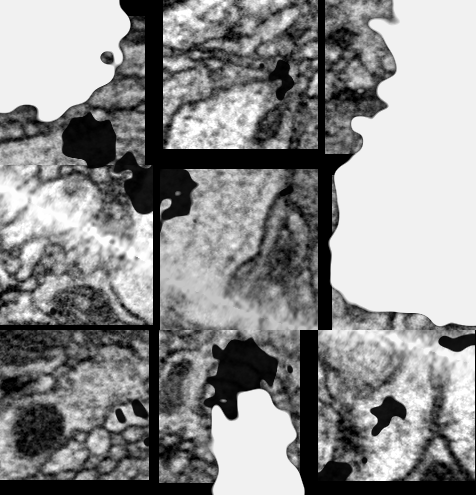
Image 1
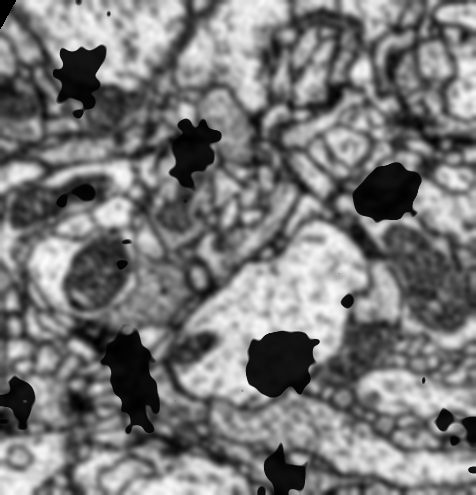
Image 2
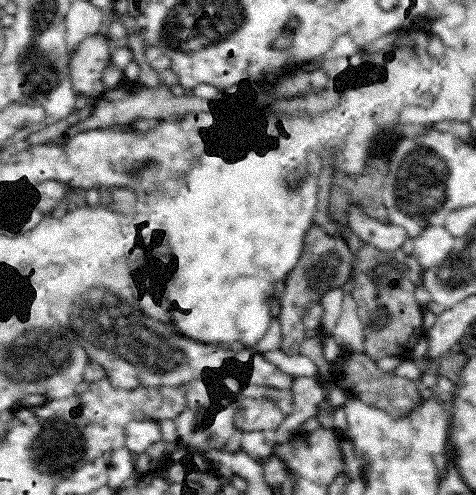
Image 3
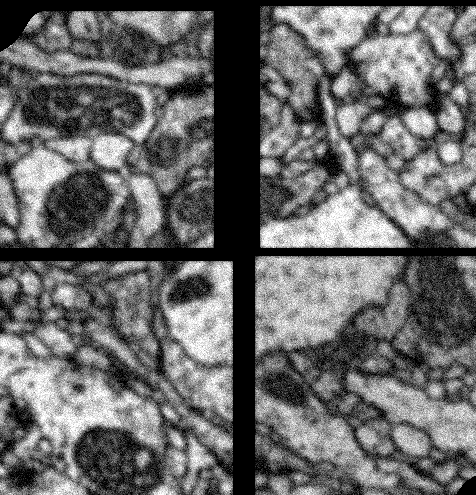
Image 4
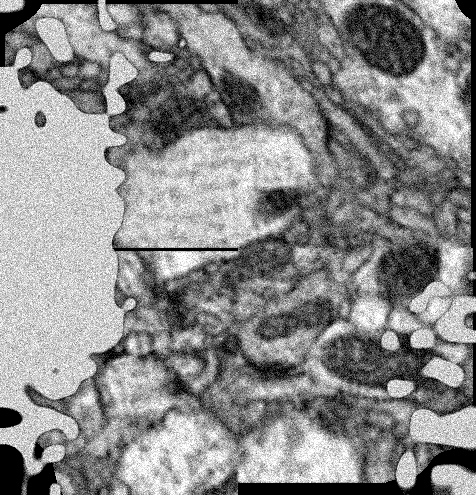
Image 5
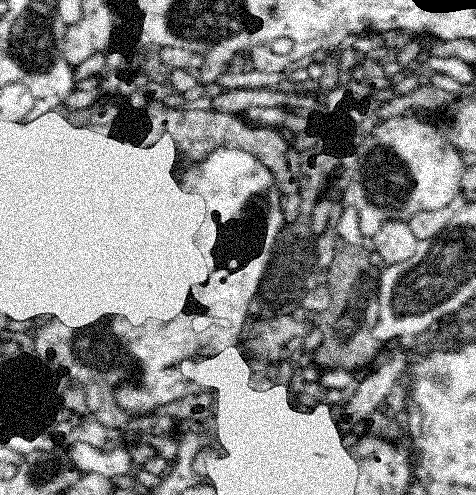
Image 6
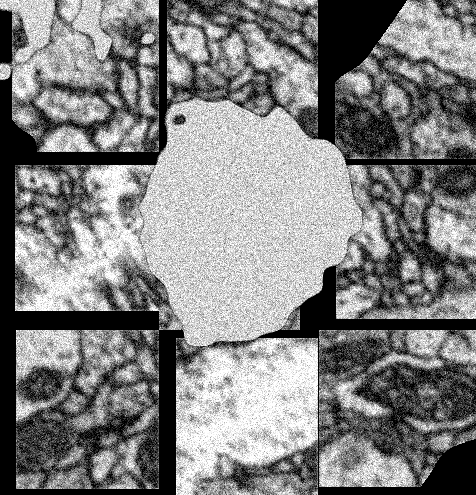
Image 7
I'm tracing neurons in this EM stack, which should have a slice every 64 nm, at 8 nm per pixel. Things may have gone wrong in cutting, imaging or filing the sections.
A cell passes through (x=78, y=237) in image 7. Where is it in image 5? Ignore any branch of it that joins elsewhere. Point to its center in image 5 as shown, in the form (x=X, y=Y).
(x=320, y=71)

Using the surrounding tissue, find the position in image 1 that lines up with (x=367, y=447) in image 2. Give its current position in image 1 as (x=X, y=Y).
(x=45, y=160)

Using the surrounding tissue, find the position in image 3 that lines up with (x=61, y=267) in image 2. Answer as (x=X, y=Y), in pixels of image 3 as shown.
(x=458, y=179)

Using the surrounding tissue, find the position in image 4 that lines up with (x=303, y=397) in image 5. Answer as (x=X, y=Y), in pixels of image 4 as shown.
(x=163, y=64)

